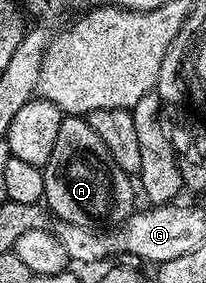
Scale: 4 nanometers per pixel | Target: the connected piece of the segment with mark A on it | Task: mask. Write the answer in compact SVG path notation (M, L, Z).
M68 115L63 118L61 130L57 133L57 141L53 145L53 153L42 169L45 177L43 199L50 214L56 220L84 225L122 225L136 210L137 187L132 176L125 174L121 165L117 165L117 161L113 161L109 149L105 149L105 141L101 141L101 137L97 137L97 133L93 133L93 129L82 115Z

